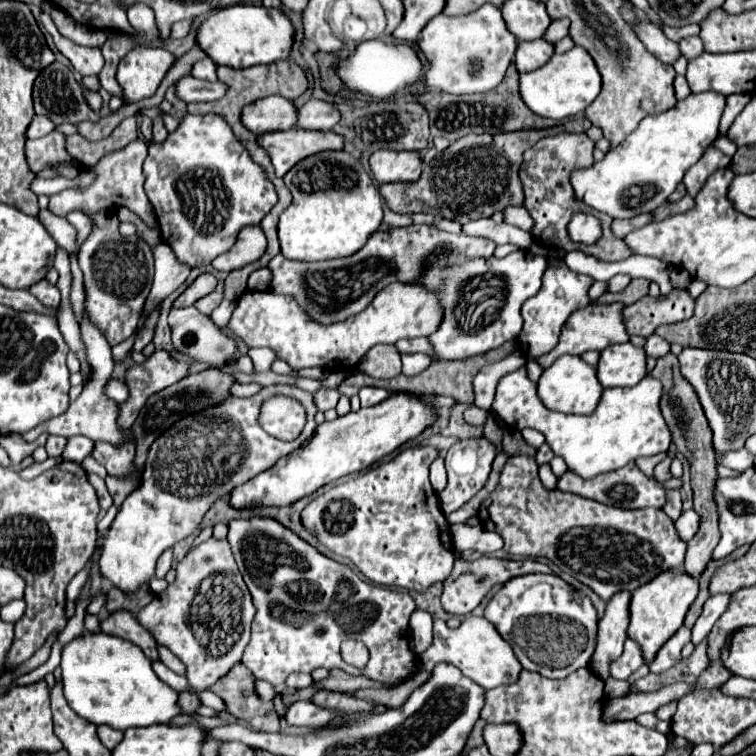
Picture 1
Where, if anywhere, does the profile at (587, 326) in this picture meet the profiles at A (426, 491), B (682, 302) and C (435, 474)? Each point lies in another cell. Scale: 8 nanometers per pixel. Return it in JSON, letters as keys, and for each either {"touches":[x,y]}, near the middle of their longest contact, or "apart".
{"A":"apart","B":{"touches":[623,322]},"C":"apart"}

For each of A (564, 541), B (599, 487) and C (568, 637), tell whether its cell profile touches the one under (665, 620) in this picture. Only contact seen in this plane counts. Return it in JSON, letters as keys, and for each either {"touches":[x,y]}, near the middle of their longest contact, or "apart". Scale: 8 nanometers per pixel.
{"A":{"touches":[656,576]},"B":"apart","C":"apart"}

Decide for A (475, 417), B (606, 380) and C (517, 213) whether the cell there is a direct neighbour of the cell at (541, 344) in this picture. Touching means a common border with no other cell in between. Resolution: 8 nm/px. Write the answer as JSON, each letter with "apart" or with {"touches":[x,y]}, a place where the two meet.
{"A":"apart","B":"apart","C":"apart"}

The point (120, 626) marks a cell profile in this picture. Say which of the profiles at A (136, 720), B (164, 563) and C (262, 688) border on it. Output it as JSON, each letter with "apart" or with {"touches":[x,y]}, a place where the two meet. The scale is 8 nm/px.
{"A":{"touches":[130,642]},"B":"apart","C":"apart"}

